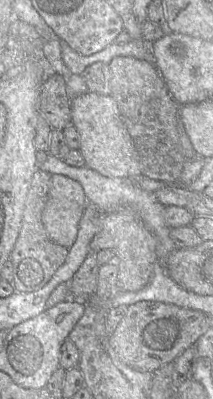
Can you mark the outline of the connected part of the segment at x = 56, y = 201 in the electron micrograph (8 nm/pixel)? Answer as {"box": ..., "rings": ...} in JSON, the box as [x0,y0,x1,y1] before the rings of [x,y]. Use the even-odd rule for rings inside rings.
{"box":[42,174,87,249],"rings":[[[52,174],[42,221],[55,243],[68,249],[75,243],[87,204],[84,189],[78,181],[65,175]]]}

